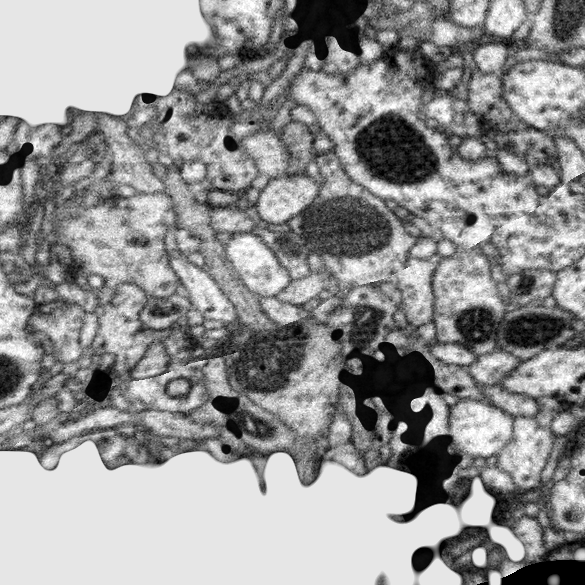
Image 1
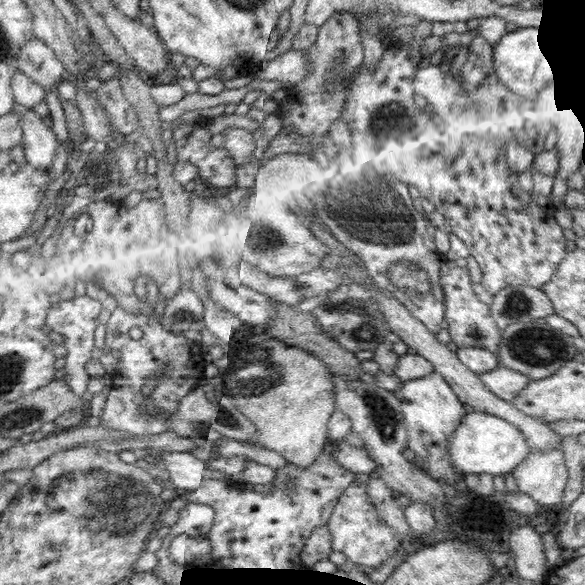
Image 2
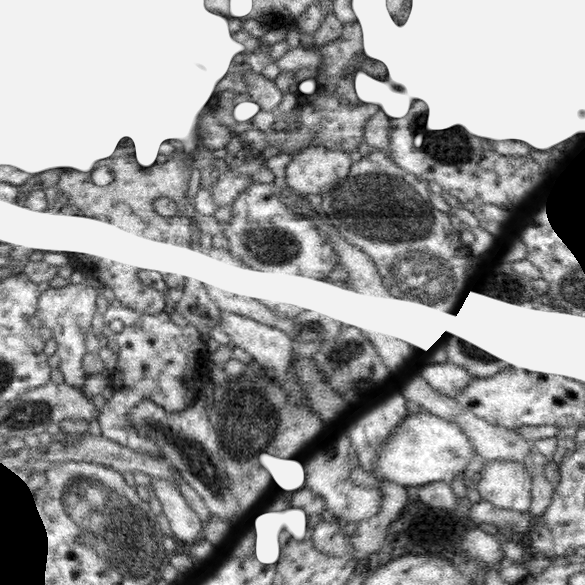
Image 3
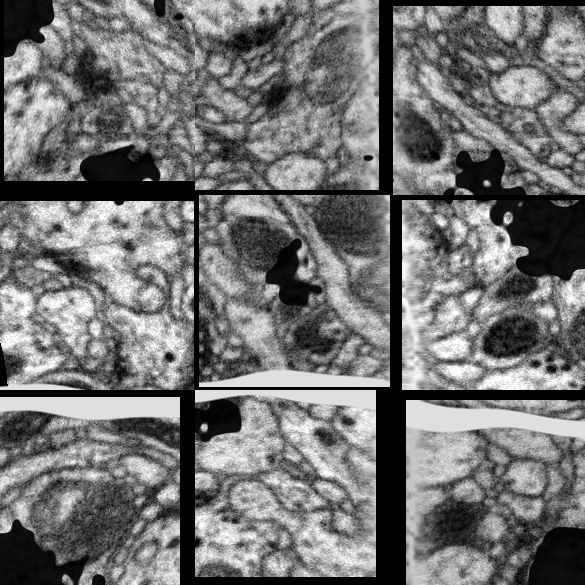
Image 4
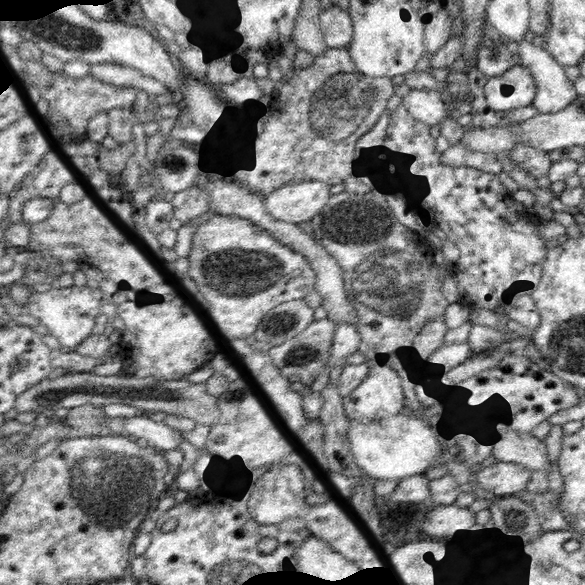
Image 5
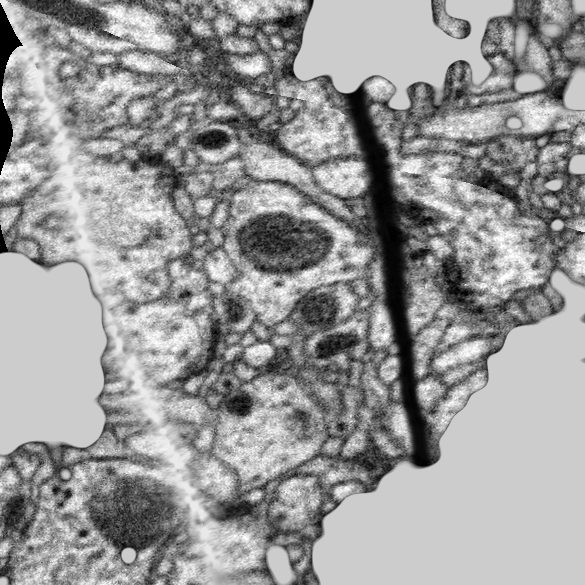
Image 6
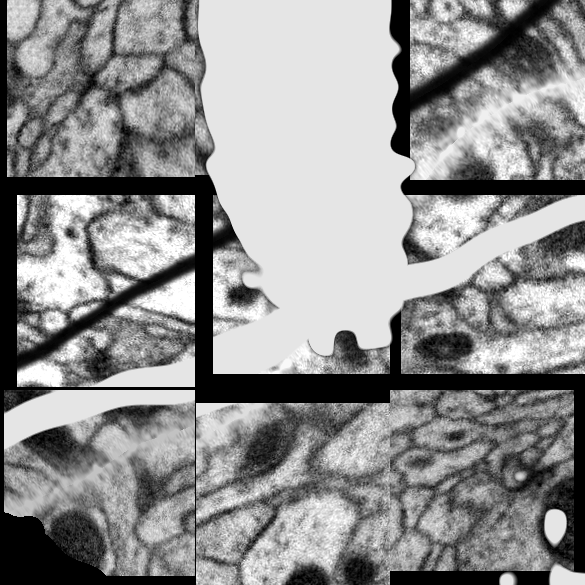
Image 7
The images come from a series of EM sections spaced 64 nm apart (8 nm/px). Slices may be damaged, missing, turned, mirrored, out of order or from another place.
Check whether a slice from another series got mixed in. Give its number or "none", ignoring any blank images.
7

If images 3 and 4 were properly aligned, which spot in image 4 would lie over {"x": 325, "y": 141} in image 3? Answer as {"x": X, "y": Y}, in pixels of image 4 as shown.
{"x": 302, "y": 144}

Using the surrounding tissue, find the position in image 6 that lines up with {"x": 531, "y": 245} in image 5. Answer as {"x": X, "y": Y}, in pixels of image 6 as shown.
{"x": 544, "y": 239}

